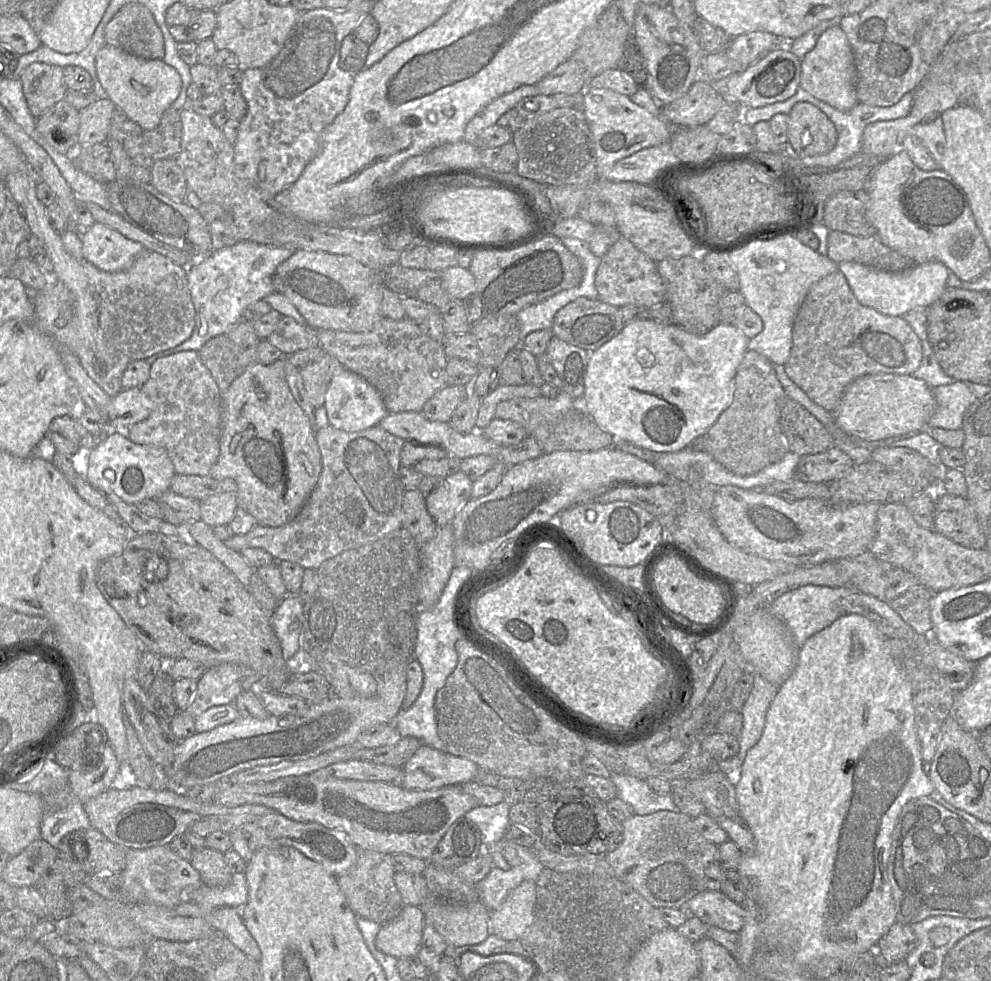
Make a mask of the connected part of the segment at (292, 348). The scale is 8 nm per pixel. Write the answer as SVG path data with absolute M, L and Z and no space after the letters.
M290 316L281 317L267 340L285 356L318 346L317 330L307 324L299 324Z

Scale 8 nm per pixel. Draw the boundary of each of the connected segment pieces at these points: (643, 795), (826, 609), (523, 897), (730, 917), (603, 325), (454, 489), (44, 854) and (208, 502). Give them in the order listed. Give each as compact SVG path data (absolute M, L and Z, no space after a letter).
M611 772L610 780L617 787L617 797L630 804L636 815L648 815L660 810L678 811L672 794L654 793L646 780L616 772Z
M808 584L780 595L769 605L768 610L784 622L792 633L795 643L800 648L809 637L828 627L844 615L841 598L851 593L853 589L856 588Z
M523 880L513 889L506 900L490 912L491 934L506 940L520 940L526 929L534 922L536 907L536 881Z
M704 890L688 900L693 914L707 926L739 932L745 923L745 909L727 897L721 890Z
M580 297L560 309L554 316L552 335L560 340L593 352L616 336L625 326L618 307L597 300Z
M462 471L448 477L425 476L418 489L423 493L427 510L439 528L451 523L461 506L471 498L473 483Z
M43 838L35 840L8 860L4 869L4 881L16 888L35 886L58 855L57 848Z
M217 493L200 501L201 520L211 527L229 525L237 508L235 493Z

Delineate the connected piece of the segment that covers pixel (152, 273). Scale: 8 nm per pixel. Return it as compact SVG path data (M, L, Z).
M29 167L7 175L4 179L9 197L19 206L31 233L43 244L53 264L52 277L62 281L74 299L71 351L78 357L89 376L110 396L117 395L122 388L122 377L130 363L170 348L189 339L195 326L195 308L186 277L186 267L177 265L169 258L149 249L144 249L126 269L105 272L86 260L78 260L69 254L62 242L61 234L51 226L46 206L36 196L37 177Z

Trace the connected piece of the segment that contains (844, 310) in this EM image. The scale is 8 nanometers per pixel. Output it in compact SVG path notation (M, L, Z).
M840 270L820 279L814 283L807 293L799 312L796 316L793 325L793 339L792 348L788 361L784 365L786 374L790 379L798 385L808 397L818 406L824 408L829 412L834 412L842 398L842 395L848 385L859 377L872 374L898 374L898 375L912 375L920 366L922 360L922 345L920 339L913 331L911 326L900 316L889 316L876 311L873 308L867 307L859 303L850 289L848 282Z

